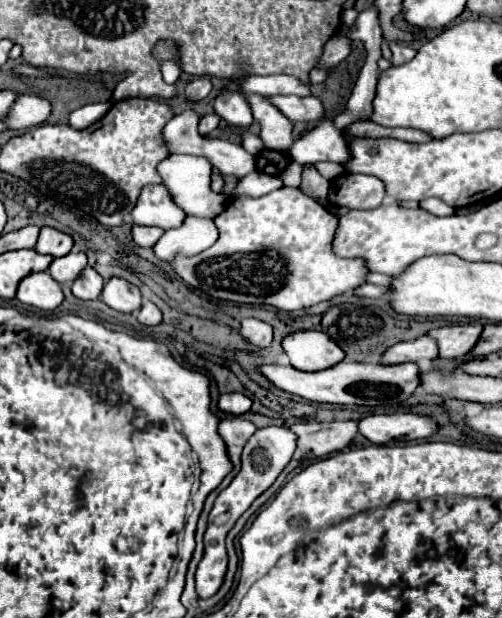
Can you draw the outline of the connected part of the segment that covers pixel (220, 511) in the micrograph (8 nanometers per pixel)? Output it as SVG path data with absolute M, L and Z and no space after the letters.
M269 426L263 430L257 430L249 442L245 444L241 452L241 470L233 478L233 482L217 496L215 506L207 518L207 530L203 534L205 542L205 554L203 560L197 566L195 572L195 582L197 582L197 594L199 598L209 598L213 596L219 586L223 584L223 576L227 570L227 552L225 552L225 536L237 522L237 518L251 506L251 502L261 496L281 474L285 464L291 460L295 452L295 434L289 428L279 428L279 426Z

